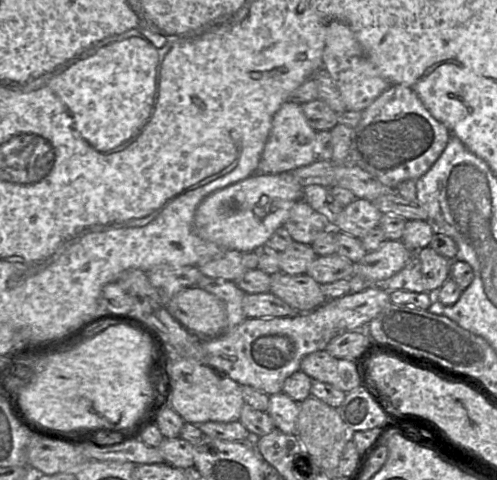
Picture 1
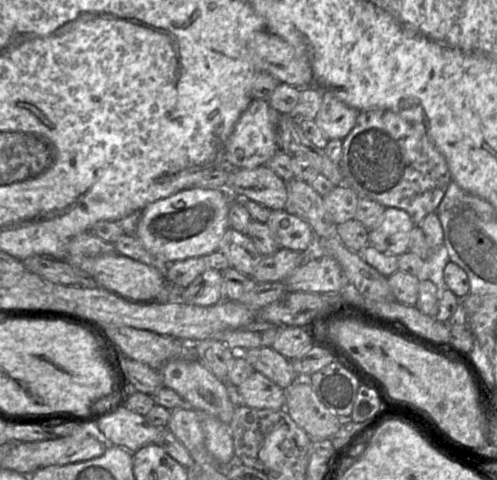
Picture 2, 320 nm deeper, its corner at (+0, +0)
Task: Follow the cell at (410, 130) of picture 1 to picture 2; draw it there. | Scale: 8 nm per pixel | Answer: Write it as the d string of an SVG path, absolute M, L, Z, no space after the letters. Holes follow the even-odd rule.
M387 109L359 111L355 125L353 126L349 134L343 139L342 155L338 165L343 177L343 185L354 190L359 197L374 200L379 204L383 205L385 208L395 207L405 210L417 226L420 224L420 222L424 219L426 215L436 211L437 207L439 206L441 200L445 195L445 192L450 182L452 181L445 157L436 148L432 140L429 138L425 128L421 124L409 122L402 118L399 114Z

